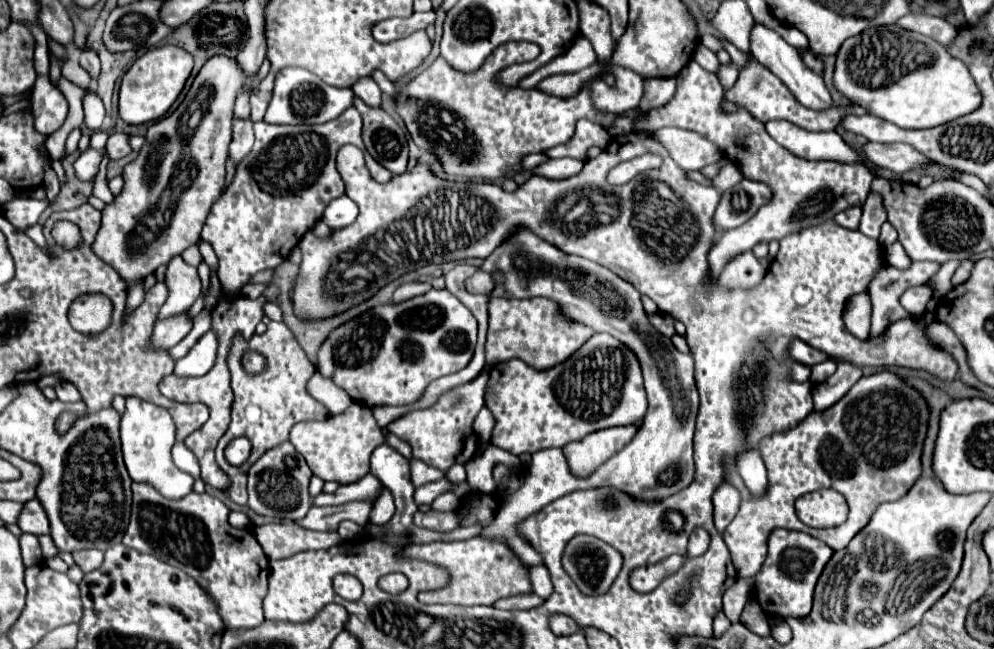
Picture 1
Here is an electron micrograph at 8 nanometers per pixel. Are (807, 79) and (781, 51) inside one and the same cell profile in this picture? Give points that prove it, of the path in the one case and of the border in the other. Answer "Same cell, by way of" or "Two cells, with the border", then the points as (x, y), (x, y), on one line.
Same cell, by way of (784, 59)

